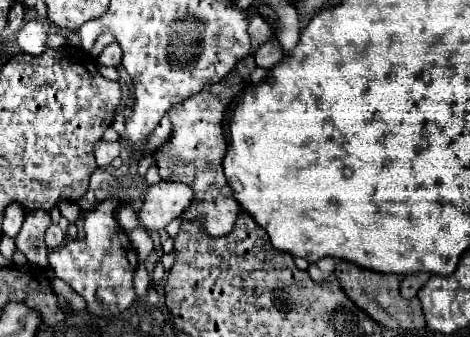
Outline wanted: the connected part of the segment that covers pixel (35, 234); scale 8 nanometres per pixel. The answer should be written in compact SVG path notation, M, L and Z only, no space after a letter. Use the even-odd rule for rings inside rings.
M42 209L30 211L24 219L20 233L16 235L16 247L28 257L32 265L38 265L38 267L48 265L48 257L46 257L48 249L44 243L44 233L50 223L52 221L48 211L42 211Z

